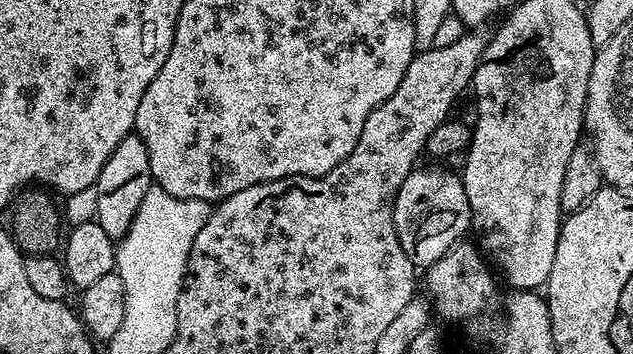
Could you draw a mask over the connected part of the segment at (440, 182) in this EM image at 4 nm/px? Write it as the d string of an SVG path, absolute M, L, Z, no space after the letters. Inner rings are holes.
M415 169L400 185L394 202L396 237L400 237L400 249L411 259L415 268L431 267L444 253L454 248L462 235L471 230L468 193L464 193L461 174L450 171L421 171Z

